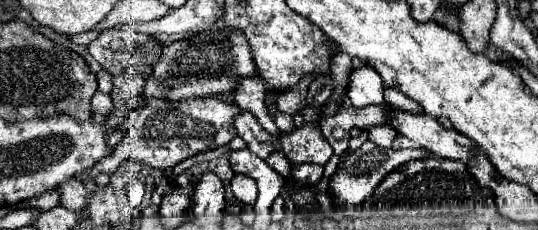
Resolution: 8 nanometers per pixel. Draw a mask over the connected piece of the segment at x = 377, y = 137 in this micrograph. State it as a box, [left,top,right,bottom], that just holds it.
[368,126,396,148]

